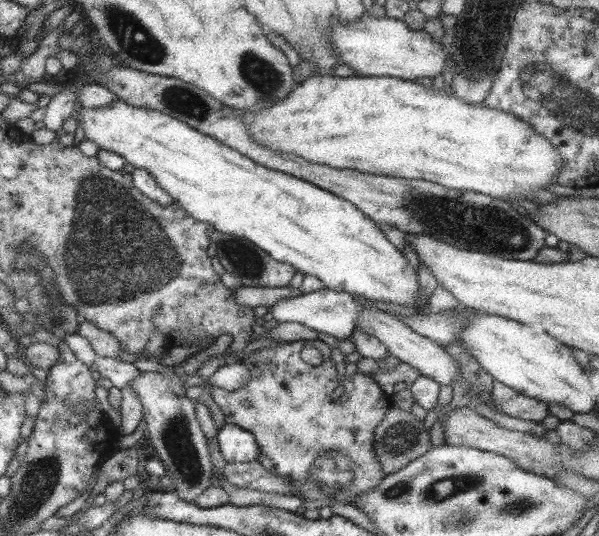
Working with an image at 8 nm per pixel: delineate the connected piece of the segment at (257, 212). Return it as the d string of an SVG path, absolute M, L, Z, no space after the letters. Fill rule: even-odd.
M117 98L100 108L77 106L77 124L84 139L93 141L98 149L120 155L127 165L151 173L179 208L203 224L210 224L219 234L235 235L251 241L273 260L292 265L303 275L314 275L324 287L345 292L362 301L387 301L395 305L419 309L417 275L407 267L399 251L383 237L373 220L341 196L327 192L315 184L263 167L247 159L241 152L227 147L212 136L165 115L160 111L133 107Z

